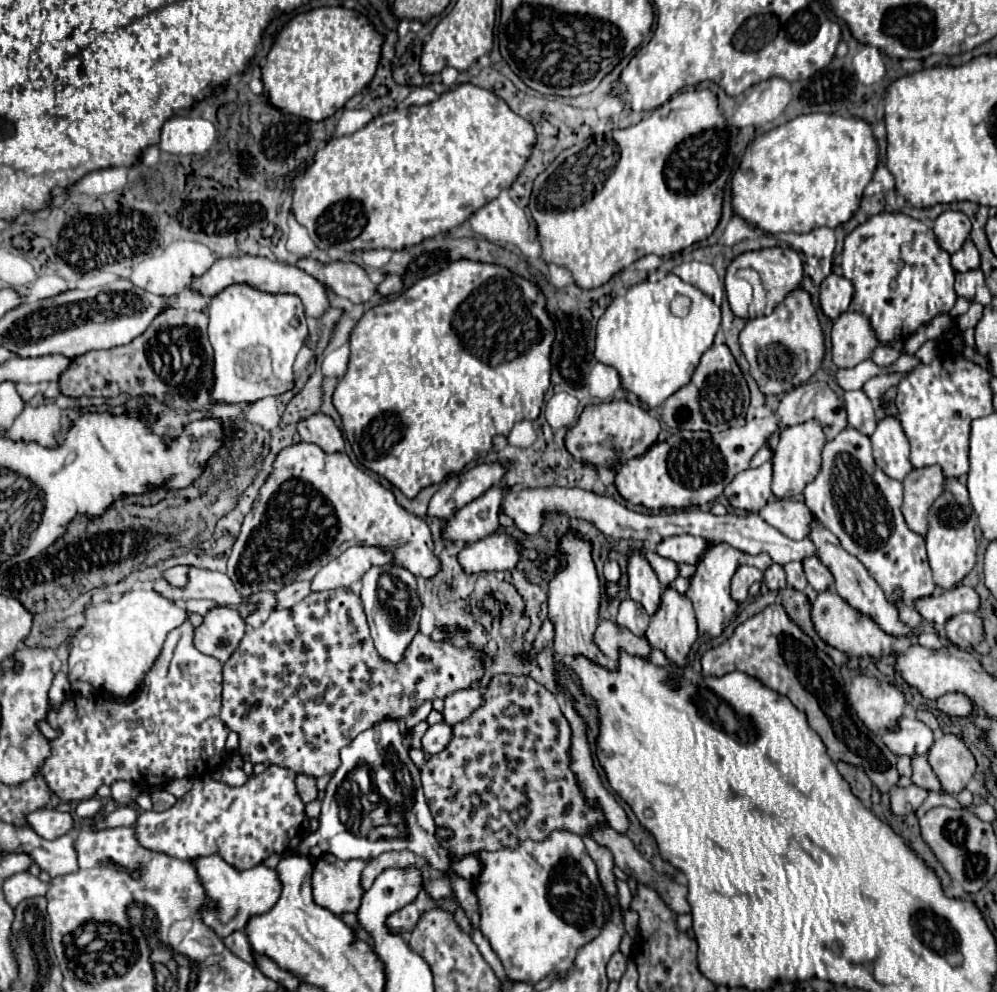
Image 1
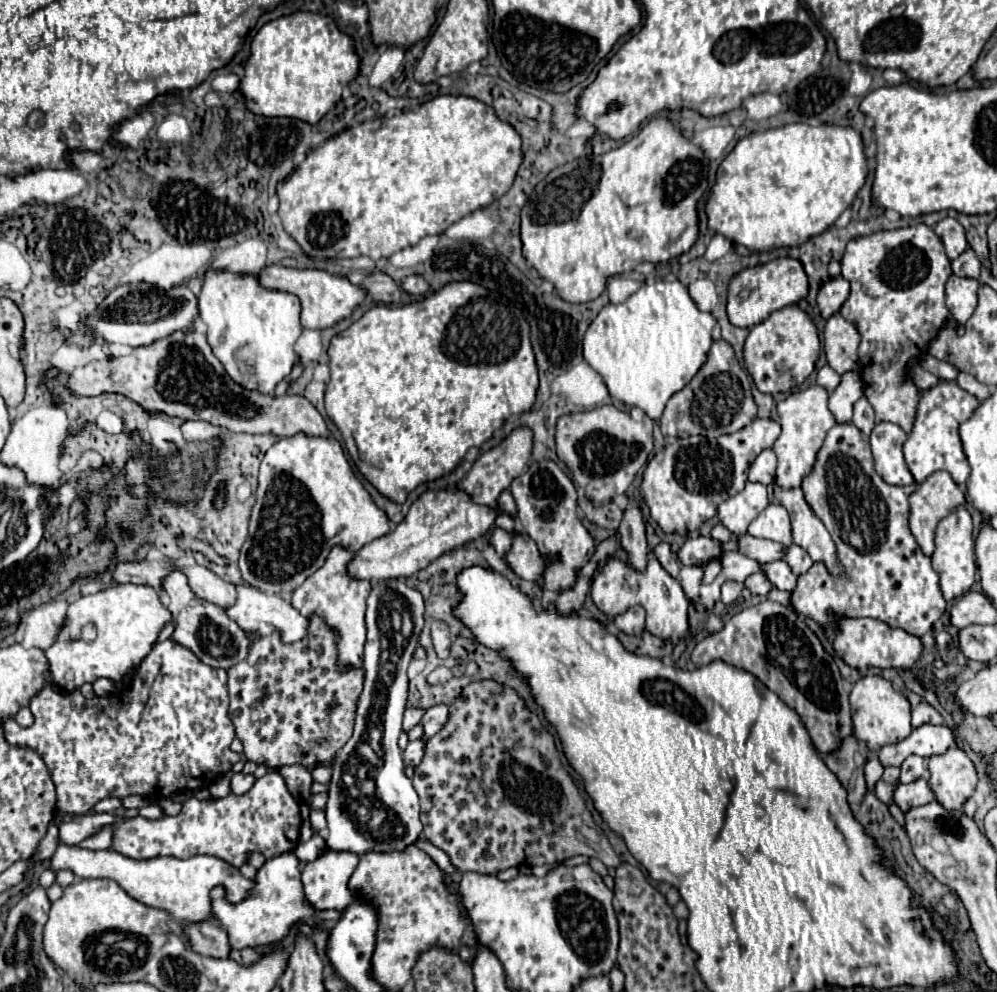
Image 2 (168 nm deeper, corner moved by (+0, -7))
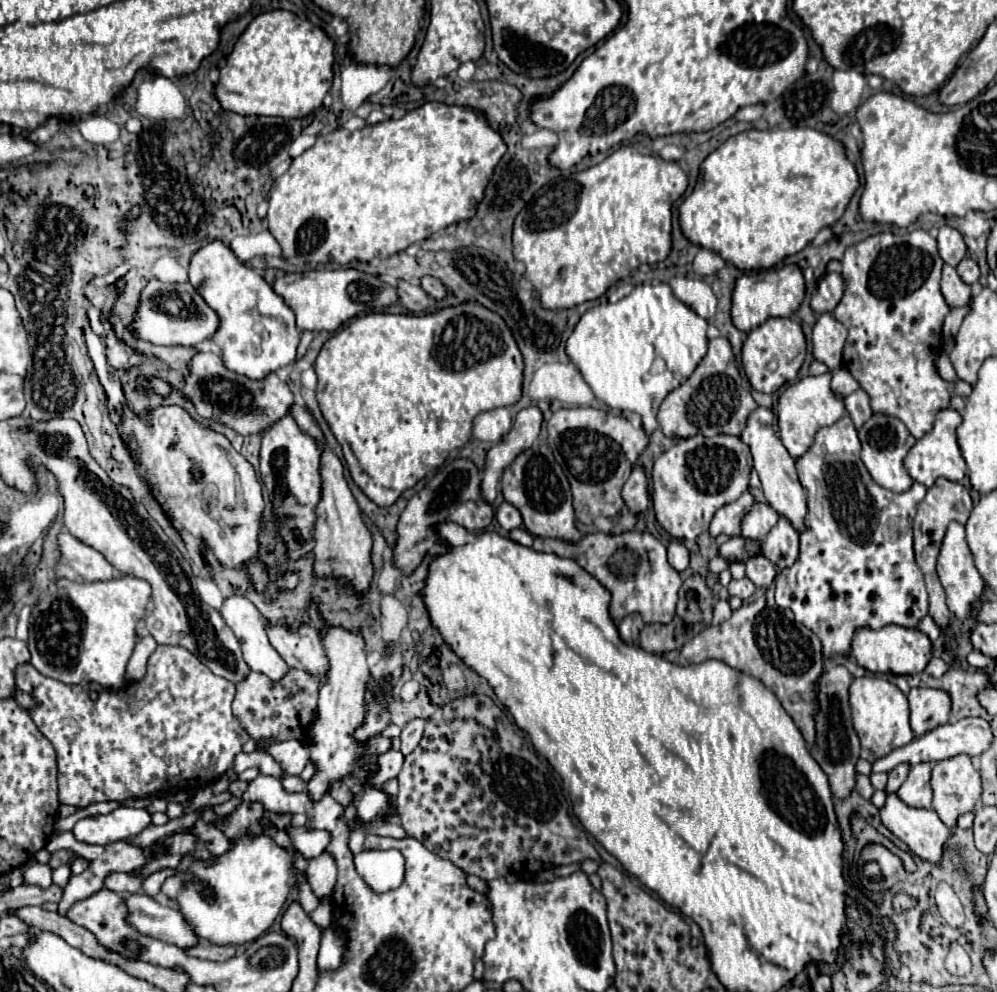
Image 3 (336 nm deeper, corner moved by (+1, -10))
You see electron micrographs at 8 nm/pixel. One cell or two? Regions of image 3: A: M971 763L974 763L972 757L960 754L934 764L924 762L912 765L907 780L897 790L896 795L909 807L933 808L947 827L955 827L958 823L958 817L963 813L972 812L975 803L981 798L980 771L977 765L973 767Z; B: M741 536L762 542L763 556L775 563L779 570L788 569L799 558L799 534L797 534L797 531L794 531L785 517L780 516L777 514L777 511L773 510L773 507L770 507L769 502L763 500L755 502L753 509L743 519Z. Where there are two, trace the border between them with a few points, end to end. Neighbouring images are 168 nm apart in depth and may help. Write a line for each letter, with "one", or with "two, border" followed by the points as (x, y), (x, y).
A: two, border (932, 764), (929, 778), (932, 807)
B: two, border (780, 516), (776, 525), (766, 535), (763, 542)

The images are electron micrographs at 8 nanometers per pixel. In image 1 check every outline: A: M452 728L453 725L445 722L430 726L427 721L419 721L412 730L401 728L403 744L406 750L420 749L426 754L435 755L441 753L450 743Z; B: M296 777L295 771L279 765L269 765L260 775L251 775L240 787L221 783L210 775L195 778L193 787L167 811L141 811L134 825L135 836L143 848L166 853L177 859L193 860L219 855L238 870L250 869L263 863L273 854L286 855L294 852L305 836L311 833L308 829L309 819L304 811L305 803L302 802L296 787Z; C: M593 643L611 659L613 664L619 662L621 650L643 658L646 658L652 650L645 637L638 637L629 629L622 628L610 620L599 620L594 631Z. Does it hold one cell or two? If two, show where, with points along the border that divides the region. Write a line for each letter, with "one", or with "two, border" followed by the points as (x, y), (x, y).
A: two, border (430, 726), (421, 737), (421, 750)
B: one
C: one

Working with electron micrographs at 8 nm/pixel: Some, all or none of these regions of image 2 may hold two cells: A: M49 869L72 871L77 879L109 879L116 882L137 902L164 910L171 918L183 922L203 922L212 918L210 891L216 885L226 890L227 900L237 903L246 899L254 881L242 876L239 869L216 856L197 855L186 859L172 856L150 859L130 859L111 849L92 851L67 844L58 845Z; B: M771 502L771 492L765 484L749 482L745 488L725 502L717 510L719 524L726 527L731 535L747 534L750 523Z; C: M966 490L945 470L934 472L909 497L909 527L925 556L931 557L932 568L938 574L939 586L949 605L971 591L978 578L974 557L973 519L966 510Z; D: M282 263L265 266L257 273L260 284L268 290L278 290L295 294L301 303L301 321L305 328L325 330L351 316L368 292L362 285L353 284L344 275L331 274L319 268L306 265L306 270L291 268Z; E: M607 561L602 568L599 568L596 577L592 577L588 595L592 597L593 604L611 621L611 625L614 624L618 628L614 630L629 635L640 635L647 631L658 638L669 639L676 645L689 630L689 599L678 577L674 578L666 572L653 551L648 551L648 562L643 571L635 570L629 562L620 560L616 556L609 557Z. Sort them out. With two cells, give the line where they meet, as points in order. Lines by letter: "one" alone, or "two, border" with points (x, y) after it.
A: one
B: one
C: two, border (964, 505), (959, 505), (936, 525), (934, 549), (931, 556)
D: one
E: two, border (610, 620), (630, 606), (638, 604), (645, 612), (645, 630)

